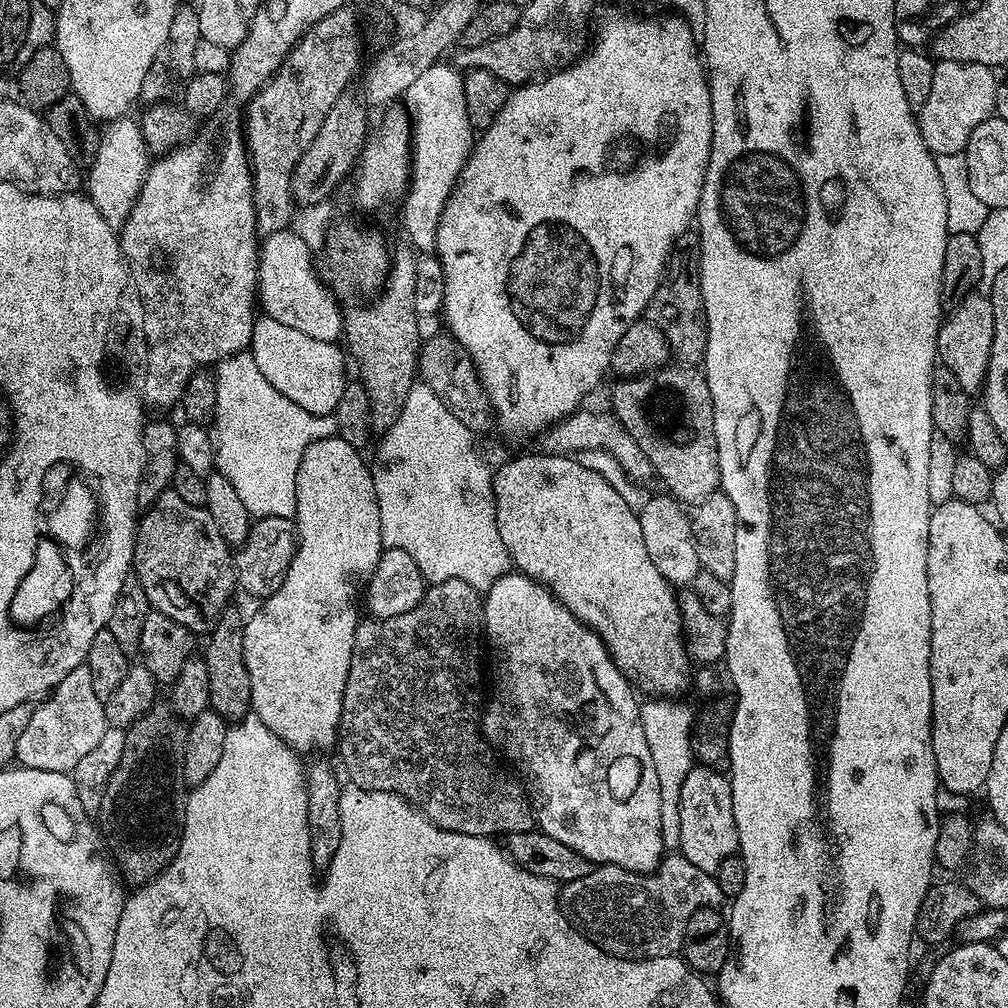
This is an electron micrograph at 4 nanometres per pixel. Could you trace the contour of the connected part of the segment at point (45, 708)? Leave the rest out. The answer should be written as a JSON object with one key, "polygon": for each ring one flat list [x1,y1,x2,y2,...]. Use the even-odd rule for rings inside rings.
{"polygon":[[79,664,33,707,30,722,18,738,15,763,21,768,71,773,78,761,94,750,94,745,102,739,102,734,106,734,109,726,104,701,94,694,88,665]]}

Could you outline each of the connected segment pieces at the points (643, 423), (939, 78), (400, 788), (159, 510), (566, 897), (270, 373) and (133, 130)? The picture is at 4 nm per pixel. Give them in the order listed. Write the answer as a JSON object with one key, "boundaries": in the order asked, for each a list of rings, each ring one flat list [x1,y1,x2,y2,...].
{"boundaries":[[[679,362,642,376,620,378,612,388,611,415,638,442,653,473,665,484,673,500,685,506,706,502,718,491,718,442,714,438,714,406,703,371]],[[939,61,934,70,930,95,918,109,918,123,922,142,926,142,933,156,958,155,965,151,975,129,994,113,994,94,997,73,981,64]],[[461,580,431,585,422,602,406,614,357,623,342,698,338,749,355,787,392,792,447,832,500,838,510,832,533,831,534,808,523,787,508,777,509,769,496,761,497,753,484,739,480,644,482,648,482,596]],[[174,491,163,492,152,507,139,517,136,525,136,545,132,551,134,575,139,580,142,590,146,590,149,605,155,611,174,618,182,626,186,626,193,634,208,634,225,615,228,599,232,591,237,591,236,565,234,552,218,534,218,526,214,518,210,518,205,507,190,506,190,502,178,498]],[[668,854,654,872,631,872,616,864,601,863,593,867,586,878,574,878,574,882,563,885,559,889,558,899,572,925,604,952,623,960,652,960,655,956,677,955,684,947,686,922,690,922,690,918,700,908,719,909,726,897,722,890,718,890,713,873,698,870,698,866,694,866,694,862,684,856]],[[278,324,272,331,276,332,265,334,264,344,256,342,250,348,254,362,258,362,258,370,262,370,262,378,266,378,278,394,290,398,294,406,302,406,302,410,315,416,333,415,346,383,345,349,336,342,310,338,310,334,302,334,302,330,290,330,290,326]],[[131,115,107,121,98,136,92,169,86,172,86,196,106,218,112,229,118,230,126,222,130,210,140,193,144,173,150,167,150,156,146,151,144,135,140,125]]]}

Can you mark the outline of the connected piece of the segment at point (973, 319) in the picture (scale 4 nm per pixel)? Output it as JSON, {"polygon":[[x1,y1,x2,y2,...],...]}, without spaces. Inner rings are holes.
{"polygon":[[974,291,966,299,959,301,952,313,943,317,938,338,936,339,936,354,941,365,958,378,961,389,969,397,981,395,984,379,988,373,990,354,994,346,994,306,987,295]]}

